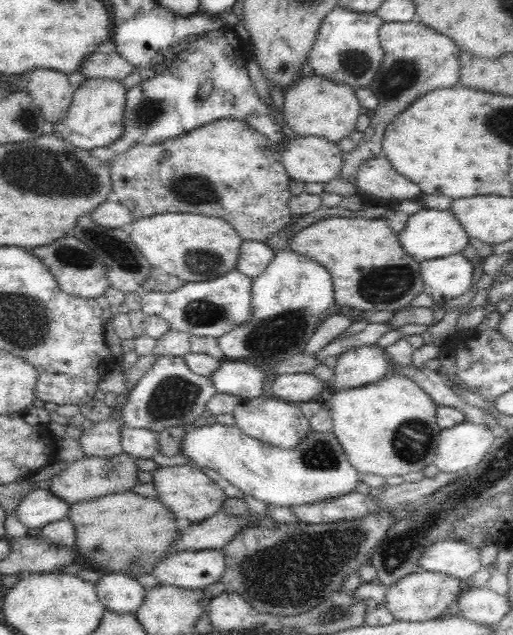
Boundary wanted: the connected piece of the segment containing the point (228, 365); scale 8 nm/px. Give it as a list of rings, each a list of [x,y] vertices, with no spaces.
[[[234,359],[222,360],[220,366],[207,377],[216,393],[230,394],[242,399],[262,397],[266,367],[245,364]]]

